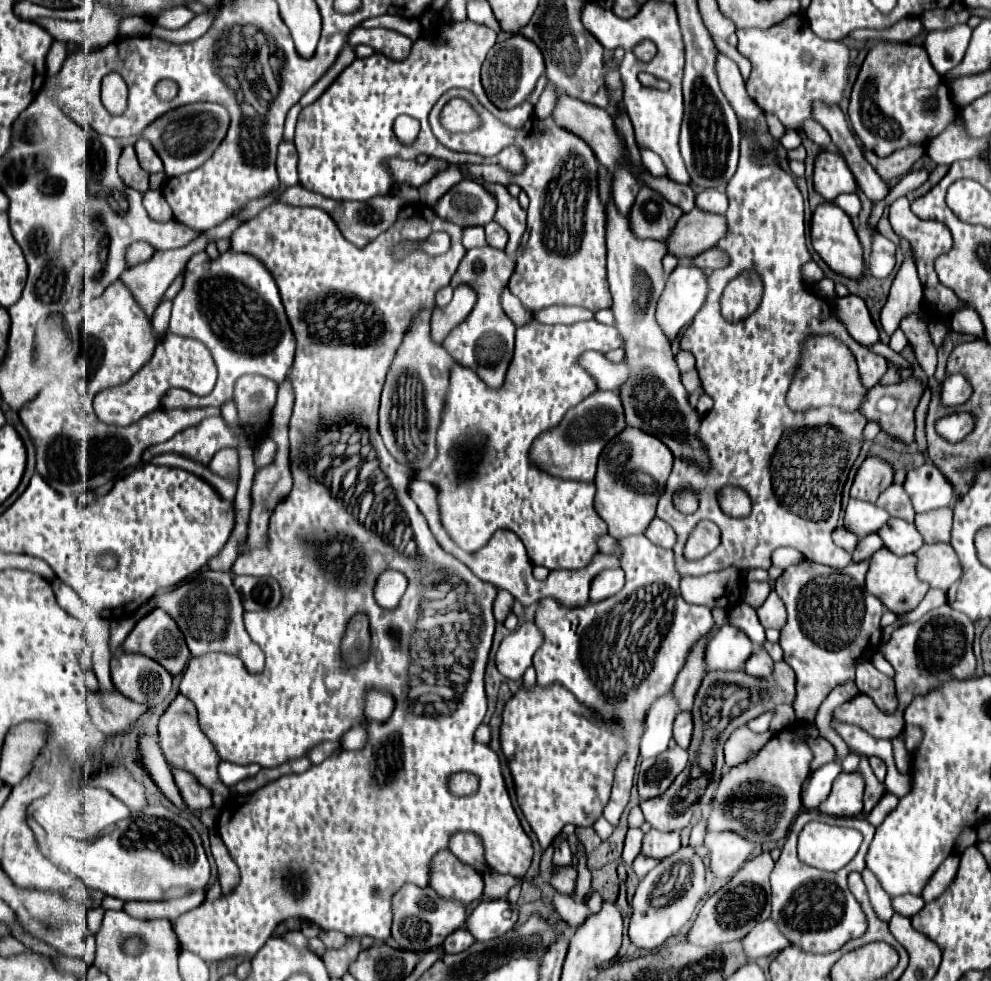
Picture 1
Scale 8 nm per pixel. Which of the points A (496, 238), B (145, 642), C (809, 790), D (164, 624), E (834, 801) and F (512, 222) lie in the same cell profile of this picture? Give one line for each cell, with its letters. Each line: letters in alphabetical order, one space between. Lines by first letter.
A
B D
C
E
F

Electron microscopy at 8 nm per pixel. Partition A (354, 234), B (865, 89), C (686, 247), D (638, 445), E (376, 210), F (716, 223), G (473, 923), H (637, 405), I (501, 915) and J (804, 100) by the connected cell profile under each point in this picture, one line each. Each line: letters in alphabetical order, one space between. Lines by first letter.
A E
B
C F
D
G I
H
J

